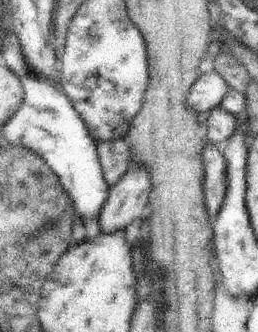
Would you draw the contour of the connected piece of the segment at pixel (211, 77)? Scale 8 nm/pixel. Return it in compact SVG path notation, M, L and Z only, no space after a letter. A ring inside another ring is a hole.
M218 72L203 73L201 78L194 83L186 104L189 108L194 108L194 112L210 111L221 105L224 96L230 90L232 88Z

